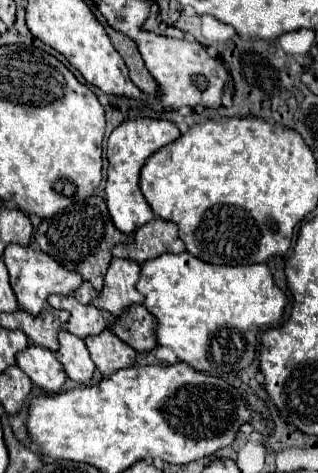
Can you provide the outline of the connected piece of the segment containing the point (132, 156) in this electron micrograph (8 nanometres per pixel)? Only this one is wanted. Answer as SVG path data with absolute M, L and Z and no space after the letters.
M134 118L122 122L108 138L106 158L108 158L108 180L106 180L106 204L116 228L124 234L134 234L136 228L154 220L154 212L148 206L146 198L140 192L140 170L146 160L158 152L162 146L168 146L180 136L180 130L170 120L152 120L152 118Z

